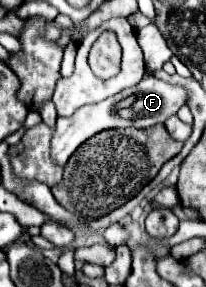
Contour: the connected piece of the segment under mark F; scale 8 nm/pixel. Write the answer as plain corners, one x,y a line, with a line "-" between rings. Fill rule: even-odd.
153,75
143,77
143,81
135,87
129,87
105,101
93,103
93,105
85,105
81,109
77,109
71,117
59,117
57,119
57,127
51,139
51,155
55,163
65,165
67,159
73,155
73,151
85,143
89,137
93,137
99,131
105,129
119,129
119,127
137,127
137,129
145,129
145,127
153,127
157,123
165,123
171,115
175,115
183,105
189,103
189,95
185,91
185,87
179,85
169,85

